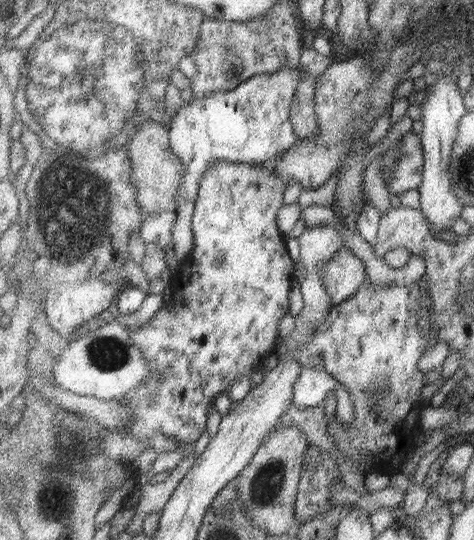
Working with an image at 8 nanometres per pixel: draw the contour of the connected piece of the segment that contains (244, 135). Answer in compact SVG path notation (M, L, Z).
M281 67L270 73L251 77L240 82L236 89L215 91L212 95L193 97L186 106L180 106L173 116L169 129L173 150L183 161L185 172L177 199L177 222L173 227L176 247L174 257L181 263L194 248L193 217L202 177L217 161L272 166L289 149L299 143L291 107L298 84L309 73L302 67Z

